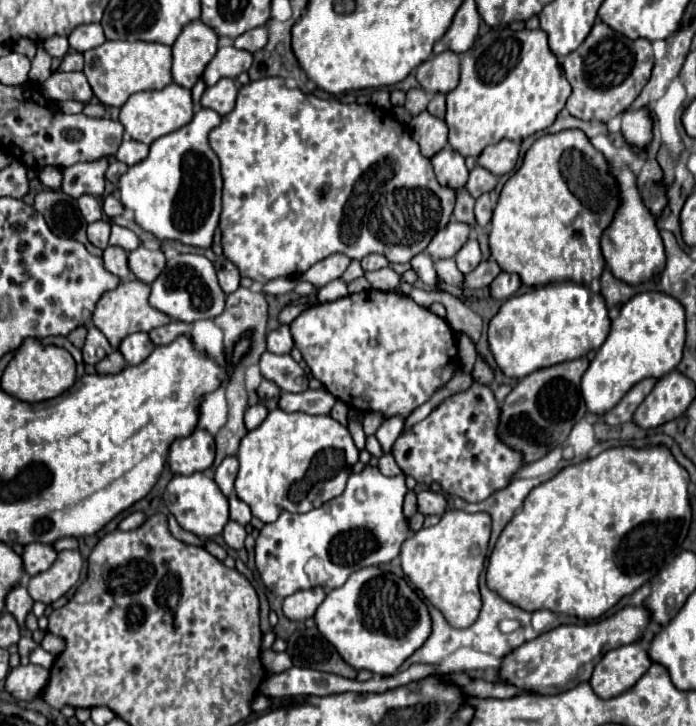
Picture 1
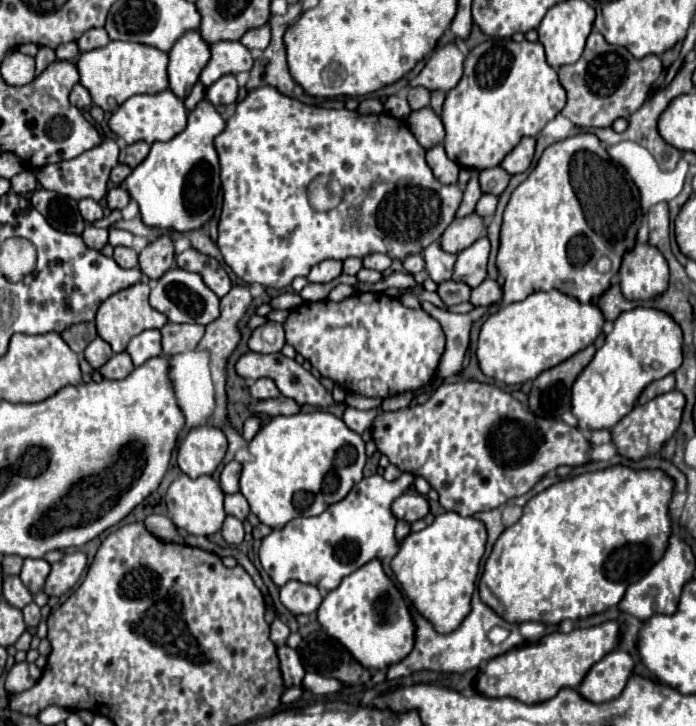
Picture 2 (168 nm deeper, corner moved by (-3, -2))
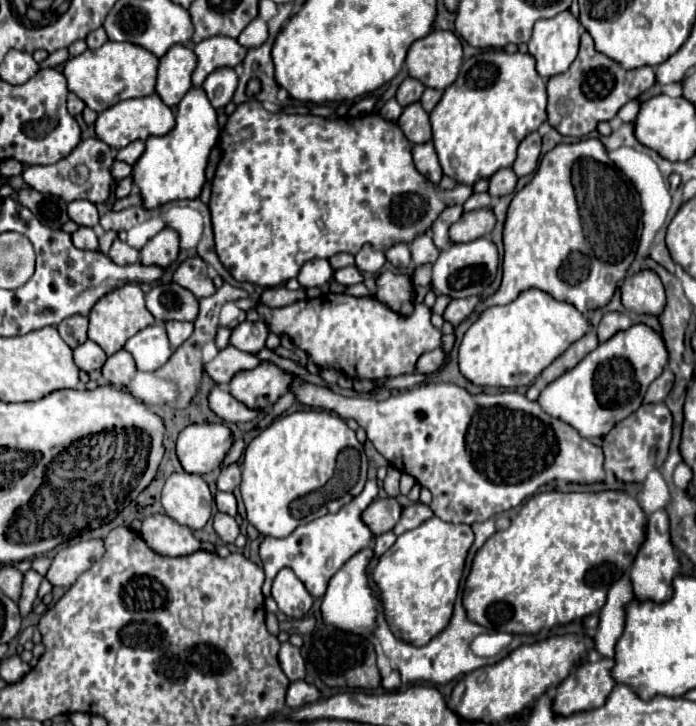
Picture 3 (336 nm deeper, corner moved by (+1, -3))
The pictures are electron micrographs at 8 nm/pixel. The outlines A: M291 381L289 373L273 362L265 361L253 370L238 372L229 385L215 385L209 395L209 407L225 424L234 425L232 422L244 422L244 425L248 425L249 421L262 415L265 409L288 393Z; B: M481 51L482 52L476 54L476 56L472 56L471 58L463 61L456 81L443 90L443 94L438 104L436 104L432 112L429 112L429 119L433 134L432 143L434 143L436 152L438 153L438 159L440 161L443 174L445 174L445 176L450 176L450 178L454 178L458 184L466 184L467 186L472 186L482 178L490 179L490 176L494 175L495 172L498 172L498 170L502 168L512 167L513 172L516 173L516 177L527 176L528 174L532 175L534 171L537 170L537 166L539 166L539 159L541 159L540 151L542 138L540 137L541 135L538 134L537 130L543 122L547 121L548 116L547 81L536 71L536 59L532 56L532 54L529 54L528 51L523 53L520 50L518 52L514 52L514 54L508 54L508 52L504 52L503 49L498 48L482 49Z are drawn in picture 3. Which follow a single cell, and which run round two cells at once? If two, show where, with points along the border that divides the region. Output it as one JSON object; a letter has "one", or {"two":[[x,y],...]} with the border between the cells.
{"A":{"two":[[229,385],[229,391],[235,398],[248,407],[259,408],[262,411]]},"B":{"two":[[536,131],[529,133],[518,144],[515,151],[516,156],[511,166]]}}

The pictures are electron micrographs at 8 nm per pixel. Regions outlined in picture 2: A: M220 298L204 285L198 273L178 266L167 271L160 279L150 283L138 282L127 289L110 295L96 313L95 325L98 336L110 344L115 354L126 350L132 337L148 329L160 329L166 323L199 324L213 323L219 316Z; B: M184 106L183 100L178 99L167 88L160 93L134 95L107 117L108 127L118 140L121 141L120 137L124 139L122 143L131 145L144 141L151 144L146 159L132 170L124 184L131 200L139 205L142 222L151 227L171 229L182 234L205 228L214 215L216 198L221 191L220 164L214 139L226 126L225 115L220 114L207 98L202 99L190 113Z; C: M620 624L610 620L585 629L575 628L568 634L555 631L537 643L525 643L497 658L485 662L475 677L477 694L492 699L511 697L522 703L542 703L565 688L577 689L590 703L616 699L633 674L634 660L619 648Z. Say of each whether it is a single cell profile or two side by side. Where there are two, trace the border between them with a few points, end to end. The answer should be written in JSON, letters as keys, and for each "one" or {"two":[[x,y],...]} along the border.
{"A":{"two":[[152,285],[148,302],[169,321]]},"B":{"two":[[187,112],[186,124],[182,130],[168,140],[155,140],[150,143]]},"C":{"two":[[618,648],[610,650],[600,658],[585,673],[577,688]]}}

